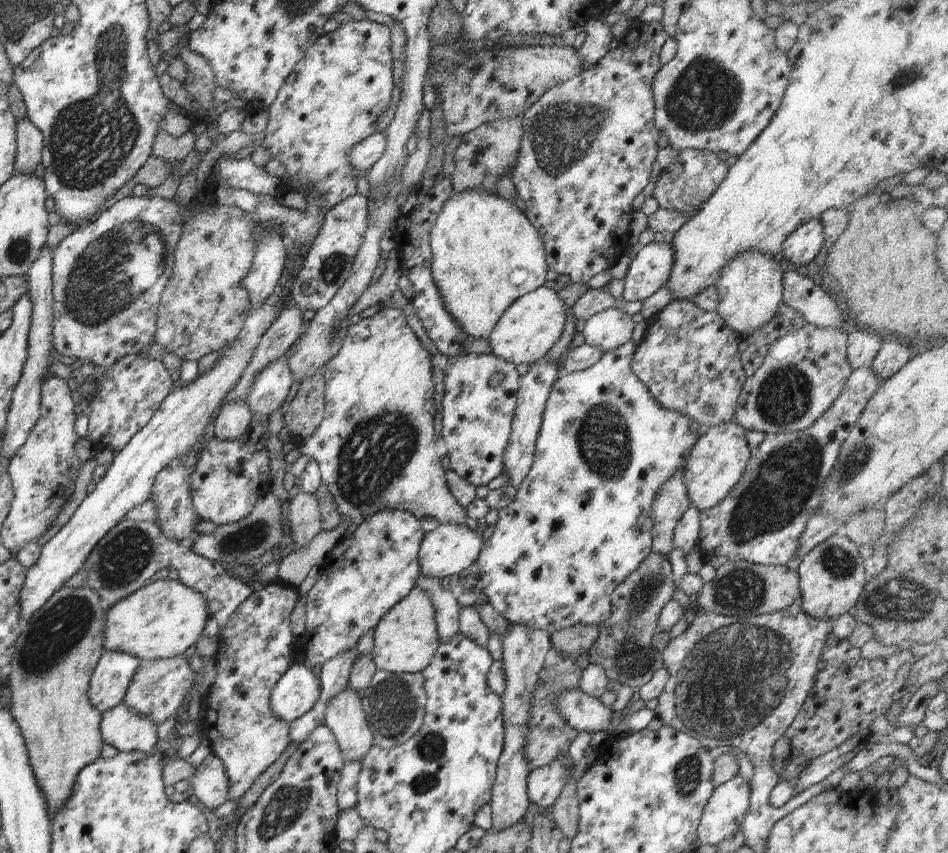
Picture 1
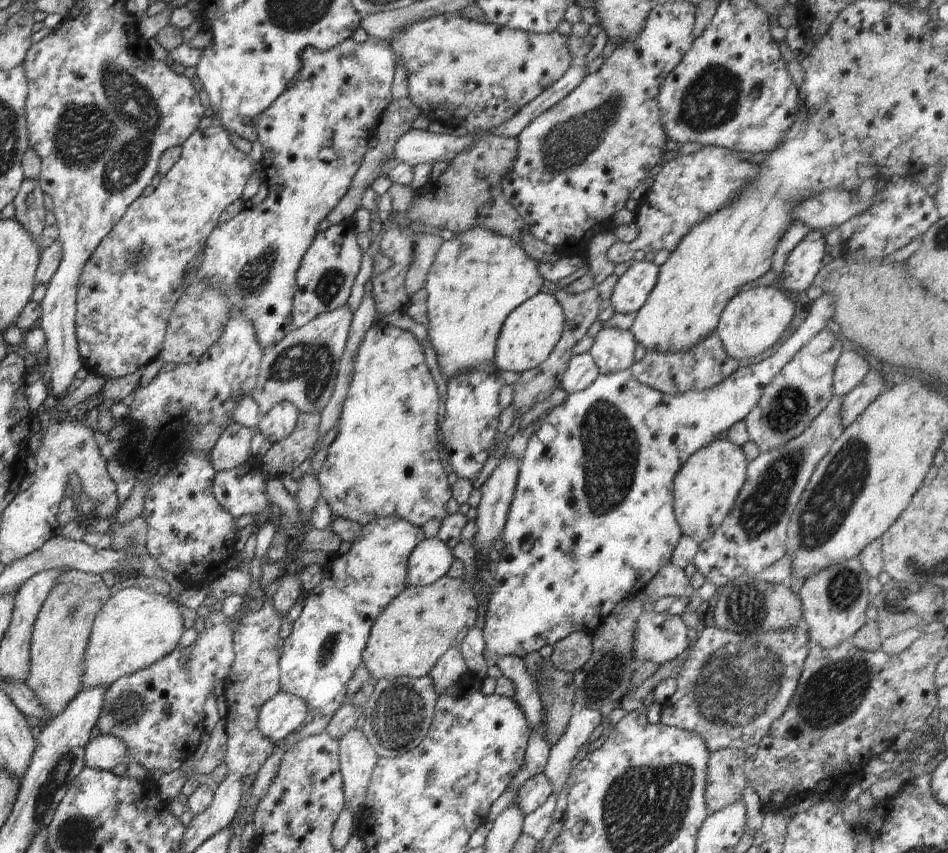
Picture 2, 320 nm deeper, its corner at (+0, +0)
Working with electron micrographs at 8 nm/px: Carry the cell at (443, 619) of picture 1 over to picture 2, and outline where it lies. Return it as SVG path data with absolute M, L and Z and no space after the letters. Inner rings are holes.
M460 646L449 648L430 670L435 693L440 696L448 688L453 687L461 676L468 672Z

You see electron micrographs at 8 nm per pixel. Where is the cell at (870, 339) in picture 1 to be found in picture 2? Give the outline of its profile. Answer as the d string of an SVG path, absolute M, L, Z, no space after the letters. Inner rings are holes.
M842 352L833 376L833 394L842 398L854 390L870 370L868 359L856 352Z

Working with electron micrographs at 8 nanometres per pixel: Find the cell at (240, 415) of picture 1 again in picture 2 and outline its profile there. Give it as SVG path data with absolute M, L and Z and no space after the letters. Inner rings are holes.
M236 422L228 425L209 452L209 459L216 472L229 471L240 466L251 456L252 430Z

